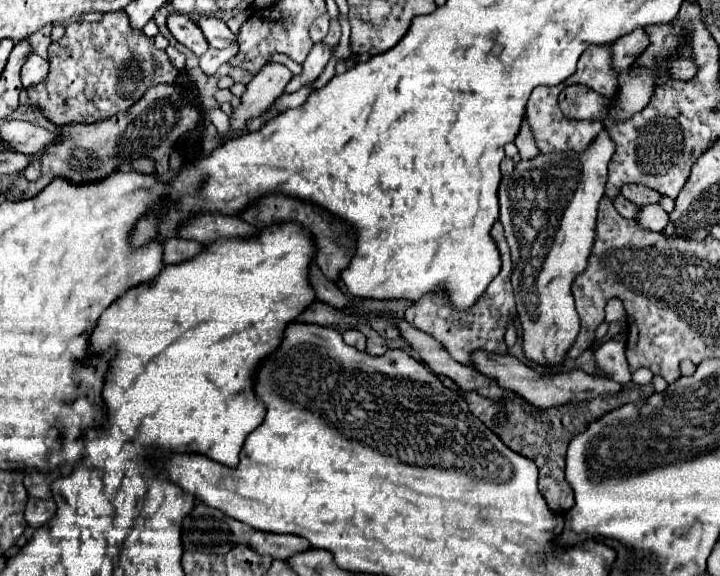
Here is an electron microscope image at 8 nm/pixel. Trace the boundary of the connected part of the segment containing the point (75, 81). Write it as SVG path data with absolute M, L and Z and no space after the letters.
M125 10L103 14L101 22L67 24L65 34L49 46L49 64L49 76L41 84L27 88L27 94L57 126L111 118L131 108L147 88L173 84L179 74L167 52L155 48L153 38L147 38L143 32L131 32Z

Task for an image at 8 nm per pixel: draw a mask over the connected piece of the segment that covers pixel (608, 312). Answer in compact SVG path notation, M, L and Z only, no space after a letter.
M613 298L607 302L605 306L605 320L611 324L611 322L623 322L625 320L625 308L623 308L623 302Z

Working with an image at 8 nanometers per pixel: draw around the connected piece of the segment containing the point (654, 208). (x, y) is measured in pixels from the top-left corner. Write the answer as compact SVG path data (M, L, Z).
M657 204L641 206L641 214L637 218L637 222L647 230L663 230L667 226L667 220L669 220L669 214Z

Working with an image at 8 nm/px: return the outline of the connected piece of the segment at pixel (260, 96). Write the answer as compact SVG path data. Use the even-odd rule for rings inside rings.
M267 64L265 68L261 68L261 72L255 74L253 80L247 84L241 96L241 104L233 108L233 114L229 116L229 134L243 134L247 130L247 122L255 116L261 116L283 94L283 88L291 78L291 70L283 64Z

